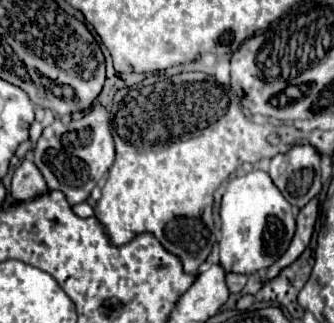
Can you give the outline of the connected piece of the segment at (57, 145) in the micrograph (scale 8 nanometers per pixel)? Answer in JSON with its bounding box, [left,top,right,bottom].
[33,103,115,205]

